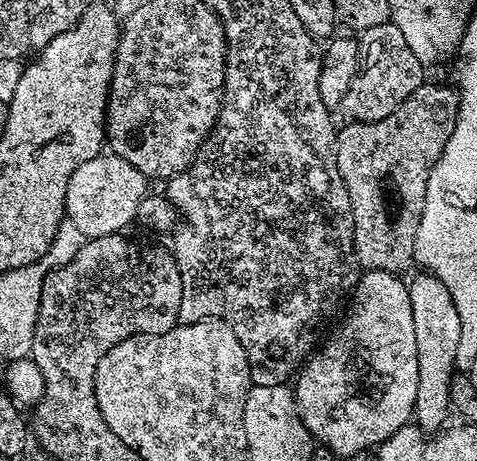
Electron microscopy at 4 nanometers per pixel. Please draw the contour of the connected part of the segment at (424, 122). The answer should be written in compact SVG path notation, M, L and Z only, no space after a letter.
M423 84L407 96L407 100L391 116L374 122L350 121L337 135L337 163L345 181L353 213L353 251L365 270L382 270L401 276L415 262L415 240L423 216L427 196L427 180L431 168L439 160L451 132L455 128L460 97L452 85Z

